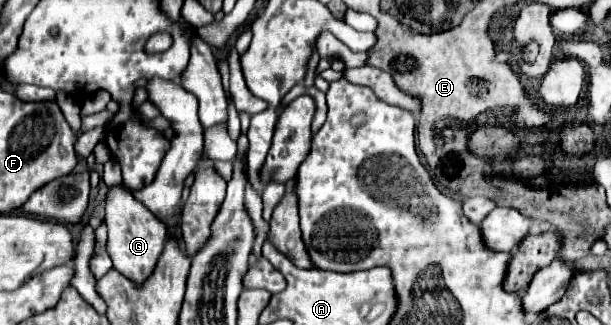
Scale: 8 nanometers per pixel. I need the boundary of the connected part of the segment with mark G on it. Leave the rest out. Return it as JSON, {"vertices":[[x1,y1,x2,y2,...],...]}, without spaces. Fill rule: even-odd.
{"vertices":[[125,185,109,187,105,199,105,223,109,229,107,249,113,259,113,267,131,281,143,283,151,275,161,255,167,237,167,225,157,221,157,217,153,217,153,213,149,213,149,209,145,209,145,205,141,205,133,197,133,191,129,191]]}

